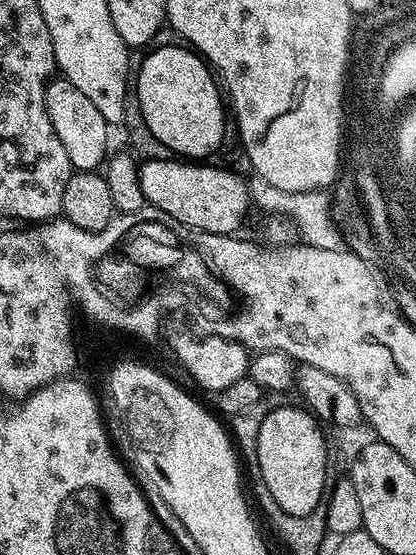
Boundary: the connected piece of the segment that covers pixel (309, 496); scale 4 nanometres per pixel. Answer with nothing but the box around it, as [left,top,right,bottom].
[256,406,328,515]

